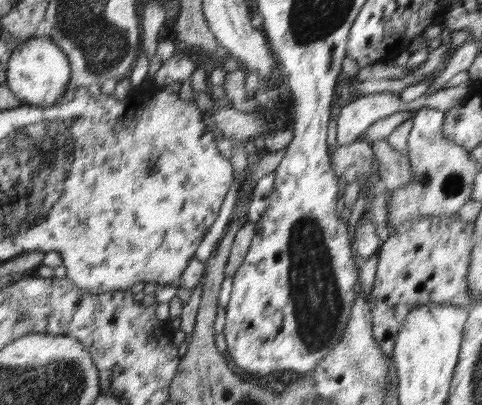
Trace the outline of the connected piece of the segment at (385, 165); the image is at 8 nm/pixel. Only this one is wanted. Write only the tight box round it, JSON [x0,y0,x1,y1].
[372,138,412,191]

